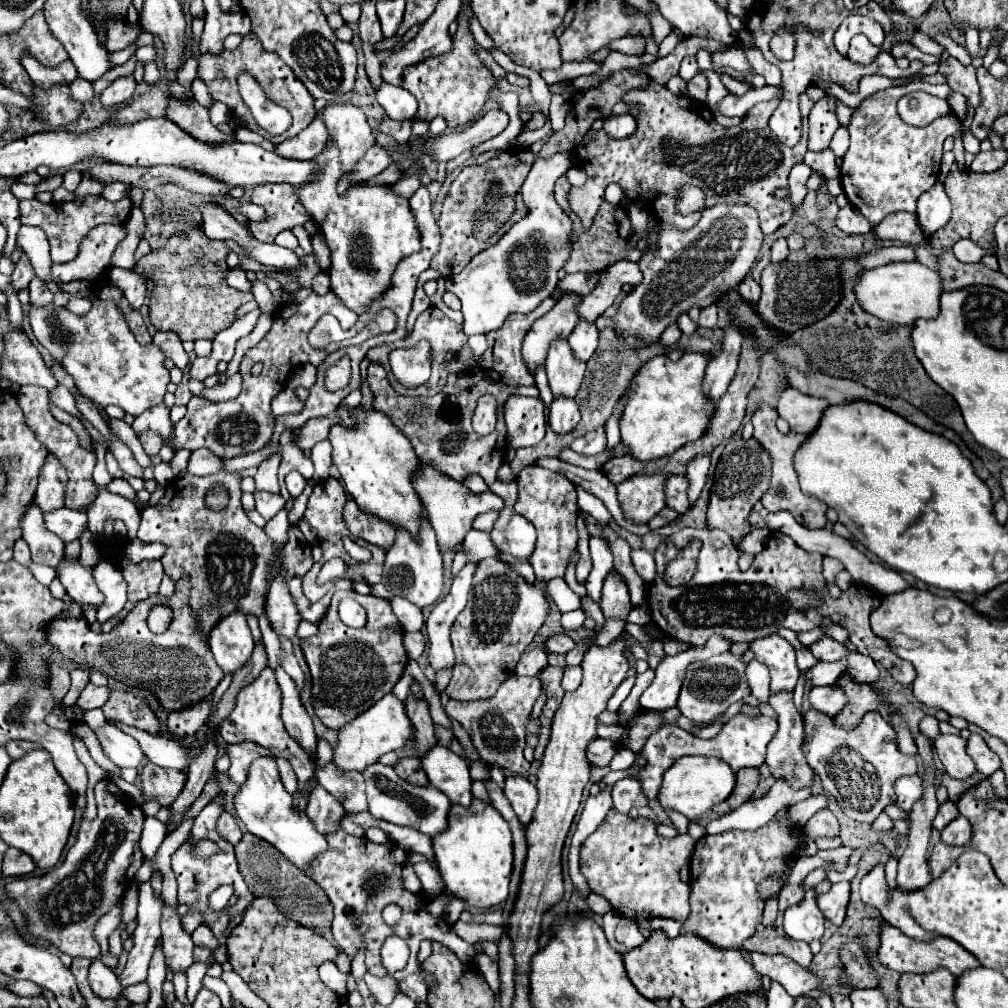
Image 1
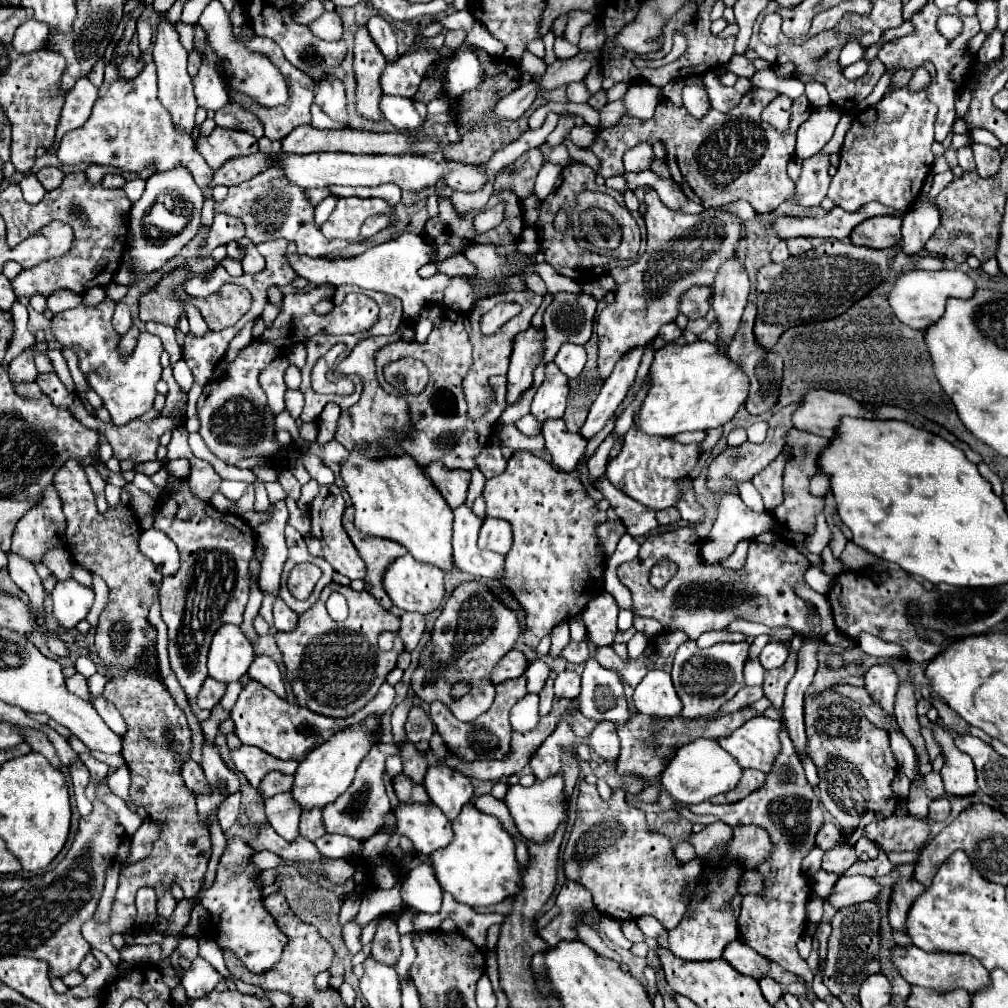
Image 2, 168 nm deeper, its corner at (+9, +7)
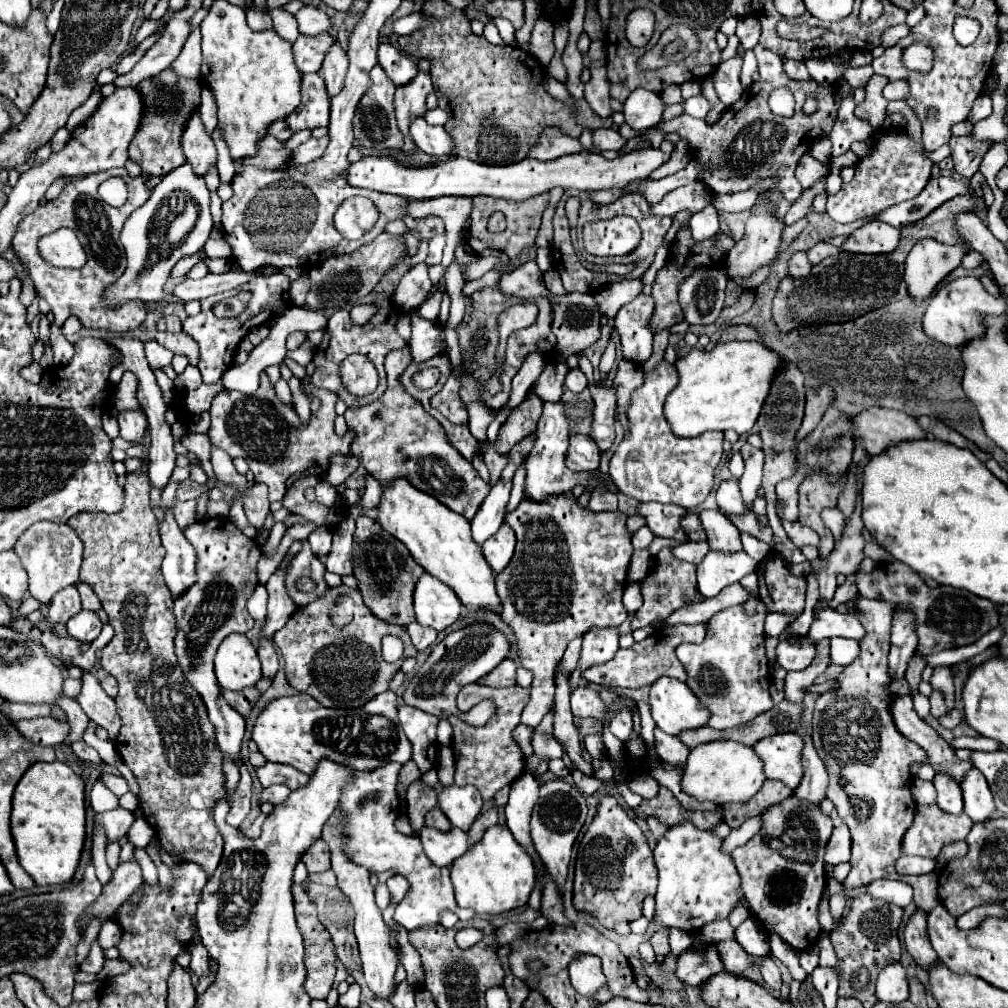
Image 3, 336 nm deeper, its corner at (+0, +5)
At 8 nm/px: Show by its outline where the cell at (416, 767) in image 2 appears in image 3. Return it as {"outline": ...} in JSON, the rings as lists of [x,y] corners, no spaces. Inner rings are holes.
{"outline":[[[413,782],[407,790],[407,816],[413,834],[419,836],[425,826],[425,814],[437,806],[435,788],[427,788],[423,782]]]}

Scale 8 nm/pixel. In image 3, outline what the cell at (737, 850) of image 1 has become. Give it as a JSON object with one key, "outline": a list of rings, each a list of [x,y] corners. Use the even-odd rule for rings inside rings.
{"outline":[[[715,944],[707,946],[703,952],[695,952],[693,948],[679,956],[675,976],[679,982],[687,986],[703,986],[711,976],[719,974],[723,970],[723,964],[719,960],[719,954],[715,950]]]}

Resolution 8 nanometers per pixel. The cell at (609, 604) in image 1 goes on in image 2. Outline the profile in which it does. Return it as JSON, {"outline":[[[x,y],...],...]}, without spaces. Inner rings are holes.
{"outline":[[[602,590],[590,604],[584,608],[582,618],[588,630],[588,636],[596,646],[610,646],[618,632],[616,618],[618,618],[618,604],[610,592]]]}

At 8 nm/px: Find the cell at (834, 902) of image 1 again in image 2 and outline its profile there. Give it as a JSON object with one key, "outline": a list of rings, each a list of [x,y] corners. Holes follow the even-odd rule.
{"outline":[[[850,876],[850,878],[838,878],[838,882],[832,888],[832,894],[828,896],[828,904],[836,910],[864,902],[874,900],[880,892],[880,886],[866,876]]]}

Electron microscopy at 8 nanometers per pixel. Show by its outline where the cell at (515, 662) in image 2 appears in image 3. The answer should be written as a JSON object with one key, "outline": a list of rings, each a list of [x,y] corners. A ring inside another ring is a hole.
{"outline":[[[507,658],[507,660],[503,660],[499,666],[495,666],[487,676],[479,678],[477,684],[493,686],[493,688],[513,686],[513,684],[515,684],[515,670],[517,670],[517,664]]]}

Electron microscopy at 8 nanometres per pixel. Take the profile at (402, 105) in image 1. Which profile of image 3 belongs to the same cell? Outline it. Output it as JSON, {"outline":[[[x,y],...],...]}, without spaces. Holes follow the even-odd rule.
{"outline":[[[415,118],[411,122],[411,136],[415,144],[429,156],[443,160],[455,154],[455,142],[451,134],[443,126],[427,124],[425,118]]]}

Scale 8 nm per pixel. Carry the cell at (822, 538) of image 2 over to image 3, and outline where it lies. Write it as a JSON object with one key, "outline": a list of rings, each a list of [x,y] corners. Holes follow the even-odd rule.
{"outline":[[[827,508],[827,510],[823,510],[823,522],[833,532],[835,540],[839,540],[839,534],[841,534],[841,530],[845,526],[843,512],[839,508]]]}

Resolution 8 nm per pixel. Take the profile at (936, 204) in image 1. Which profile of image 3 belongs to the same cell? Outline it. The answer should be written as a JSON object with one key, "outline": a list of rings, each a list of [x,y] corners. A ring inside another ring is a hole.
{"outline":[[[925,238],[925,240],[919,240],[913,250],[909,252],[907,256],[907,262],[905,262],[905,284],[907,284],[907,292],[909,296],[915,298],[915,302],[921,302],[925,298],[929,298],[937,284],[943,282],[955,268],[961,266],[963,258],[967,254],[967,248],[961,245],[948,246],[941,244],[941,242],[935,242],[933,238]]]}

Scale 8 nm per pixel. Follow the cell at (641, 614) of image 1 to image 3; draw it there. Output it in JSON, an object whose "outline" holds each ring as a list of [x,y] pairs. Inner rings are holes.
{"outline":[[[643,526],[633,534],[633,548],[647,548],[651,540],[653,540],[653,532],[649,530],[649,526]]]}

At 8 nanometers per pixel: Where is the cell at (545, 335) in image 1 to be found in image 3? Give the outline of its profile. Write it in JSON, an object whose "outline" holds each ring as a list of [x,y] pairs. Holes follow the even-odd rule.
{"outline":[[[527,396],[511,412],[507,422],[501,426],[501,430],[495,438],[495,450],[499,454],[507,454],[517,442],[521,442],[525,436],[535,432],[541,410],[543,410],[543,402],[537,396]]]}

